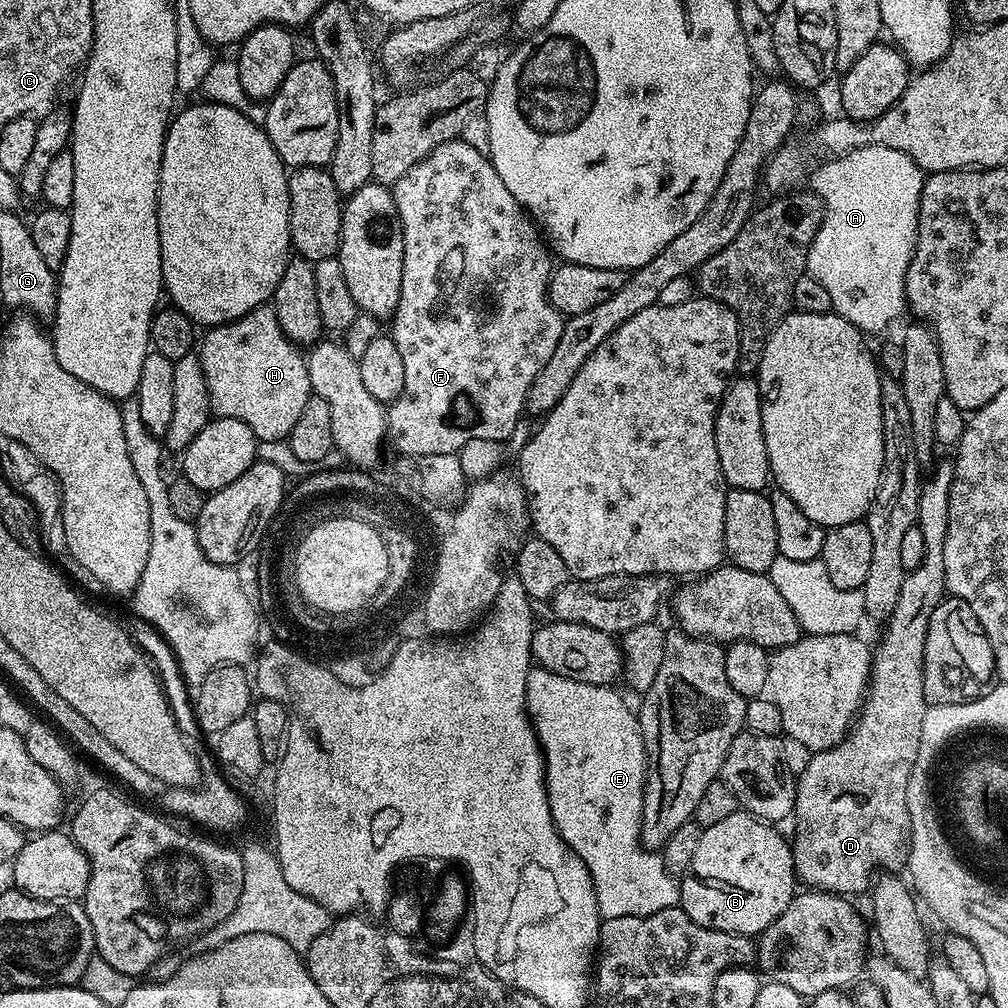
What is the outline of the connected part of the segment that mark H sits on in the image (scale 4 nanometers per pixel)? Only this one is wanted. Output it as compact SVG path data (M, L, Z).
M270 306L207 329L198 344L198 355L206 374L212 410L217 417L229 416L246 422L257 441L287 441L298 426L306 402L314 395L310 386L307 359L282 330Z

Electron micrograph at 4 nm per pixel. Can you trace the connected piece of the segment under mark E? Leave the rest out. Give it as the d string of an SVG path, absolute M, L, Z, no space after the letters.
M536 666L528 675L524 695L528 718L536 729L540 751L544 753L544 781L548 783L550 814L560 837L586 866L603 919L649 916L675 907L680 900L679 883L664 865L663 855L659 851L649 851L641 843L641 821L646 816L644 779L648 772L650 776L650 752L644 749L641 721L638 716L636 720L616 690L612 686L571 680L567 674Z

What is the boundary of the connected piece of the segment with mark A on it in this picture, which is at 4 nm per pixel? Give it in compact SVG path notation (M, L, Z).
M871 144L865 148L854 148L845 156L838 156L821 163L819 167L811 173L811 191L818 193L824 200L824 221L820 223L820 229L816 232L816 237L812 239L811 246L808 247L808 262L806 265L807 275L813 276L822 286L826 286L826 294L830 294L832 311L837 316L846 318L861 333L884 332L903 312L906 312L906 277L908 274L908 262L912 258L914 245L916 243L916 219L920 216L920 195L924 189L926 173L916 161L911 160L902 150L890 150L881 144Z

